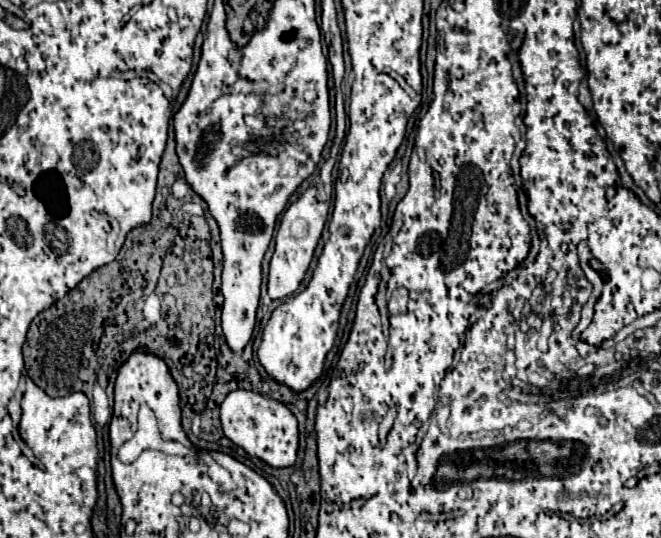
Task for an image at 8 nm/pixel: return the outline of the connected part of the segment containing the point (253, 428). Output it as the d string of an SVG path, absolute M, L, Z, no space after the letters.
M236 390L226 396L220 406L220 420L226 438L244 448L250 456L256 456L272 468L294 466L298 454L298 424L294 414L282 404L250 390Z

